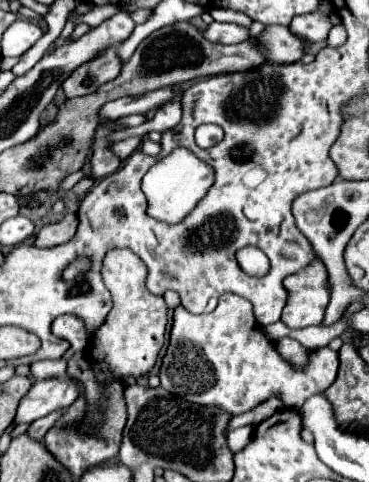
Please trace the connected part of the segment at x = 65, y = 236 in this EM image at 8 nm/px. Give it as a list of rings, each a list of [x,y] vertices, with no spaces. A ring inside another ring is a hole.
[[[66,213],[60,221],[44,225],[36,235],[36,247],[56,247],[70,241],[76,233],[78,217],[76,213]]]

